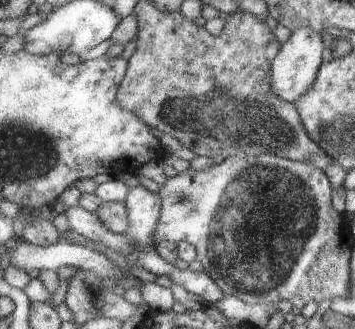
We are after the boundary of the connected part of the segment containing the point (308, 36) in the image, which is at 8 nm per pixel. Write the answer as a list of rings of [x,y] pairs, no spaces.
[[[301,28],[291,33],[291,37],[282,46],[279,55],[272,63],[271,76],[274,92],[285,101],[296,103],[314,85],[323,63],[326,45],[319,31]]]

